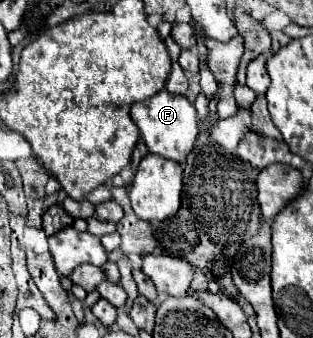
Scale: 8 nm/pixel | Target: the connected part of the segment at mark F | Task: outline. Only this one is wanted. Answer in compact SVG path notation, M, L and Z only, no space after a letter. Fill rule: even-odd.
M162 89L160 93L140 101L140 103L134 103L130 115L132 115L134 123L138 125L140 135L148 145L148 151L152 151L164 159L178 161L178 163L186 161L186 155L192 151L194 141L200 131L196 109L186 99L186 95L172 95L166 89Z

